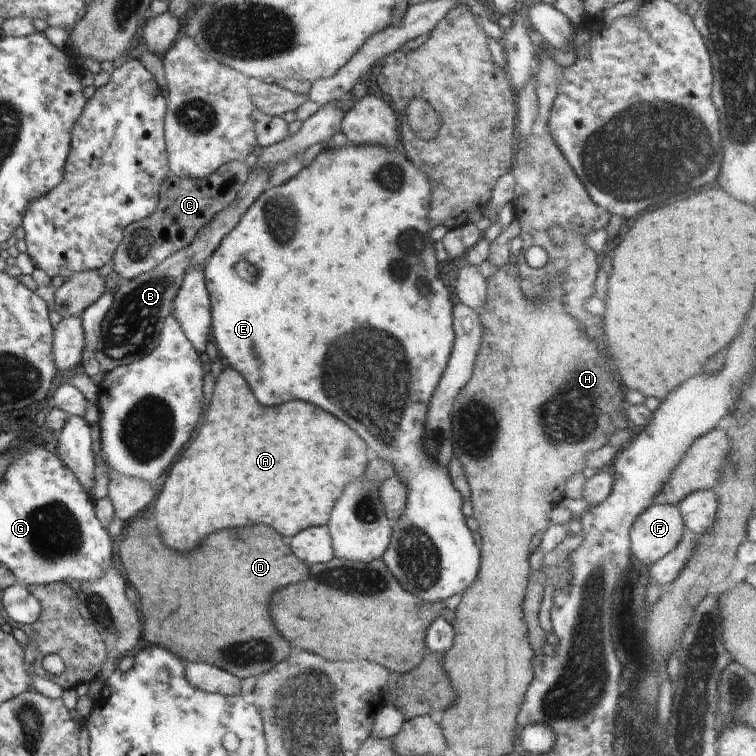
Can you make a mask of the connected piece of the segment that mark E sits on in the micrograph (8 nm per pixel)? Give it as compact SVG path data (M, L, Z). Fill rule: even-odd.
M352 145L344 147L335 147L333 149L326 148L321 151L310 164L306 167L302 167L302 170L290 180L284 182L280 186L275 186L274 188L269 188L262 191L258 198L245 210L244 214L240 217L238 224L222 239L222 242L218 245L218 248L208 257L208 260L204 264L203 273L205 274L205 285L208 289L209 299L211 300L211 334L213 336L214 342L217 344L218 350L221 352L221 356L225 357L228 362L231 363L232 367L236 368L238 372L242 372L248 380L248 384L252 386L256 398L260 404L264 406L278 406L282 402L292 401L292 398L296 400L306 400L306 402L312 402L328 412L332 412L336 418L340 418L342 422L346 422L354 432L358 432L358 436L372 448L371 454L380 458L382 461L386 461L390 464L392 470L396 470L397 476L404 484L407 489L407 499L404 512L397 518L392 524L392 536L390 541L390 546L386 549L386 552L382 555L382 560L385 562L385 565L388 567L388 570L392 573L392 576L404 586L404 590L408 590L410 594L420 598L421 601L426 601L429 603L437 603L450 598L452 594L460 592L460 590L466 590L474 579L479 571L479 566L481 563L481 554L479 553L478 548L474 544L474 539L472 538L472 532L469 531L468 526L466 525L465 516L462 515L461 506L463 504L463 498L461 494L456 490L456 487L453 485L452 479L449 475L449 470L446 465L443 465L440 461L437 461L437 458L427 451L427 448L424 446L424 441L427 438L426 430L426 421L428 414L429 403L431 402L432 394L435 393L436 387L438 386L440 377L442 376L445 366L448 364L448 359L452 350L452 345L455 339L455 332L453 329L453 302L450 299L450 293L442 279L440 279L439 270L438 270L438 261L434 254L434 241L431 237L432 226L429 225L428 216L431 204L431 184L430 180L427 177L427 174L416 168L412 161L401 151L400 147L385 147L380 145Z

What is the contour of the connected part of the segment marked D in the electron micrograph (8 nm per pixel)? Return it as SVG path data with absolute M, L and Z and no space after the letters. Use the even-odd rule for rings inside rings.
M134 517L127 523L128 528L118 550L124 564L123 573L126 572L128 582L136 586L136 594L140 594L140 618L144 618L142 645L152 642L178 654L186 662L202 660L214 664L240 680L265 673L290 654L290 644L276 634L276 628L268 618L266 604L272 590L288 586L288 582L304 582L308 578L308 566L304 562L300 564L280 534L262 524L220 530L184 554L164 548L160 534L152 532L143 517Z

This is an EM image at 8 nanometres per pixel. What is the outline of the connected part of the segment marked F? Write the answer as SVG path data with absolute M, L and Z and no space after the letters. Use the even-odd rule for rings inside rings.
M654 503L639 514L630 529L631 552L649 567L673 551L685 535L679 508Z

